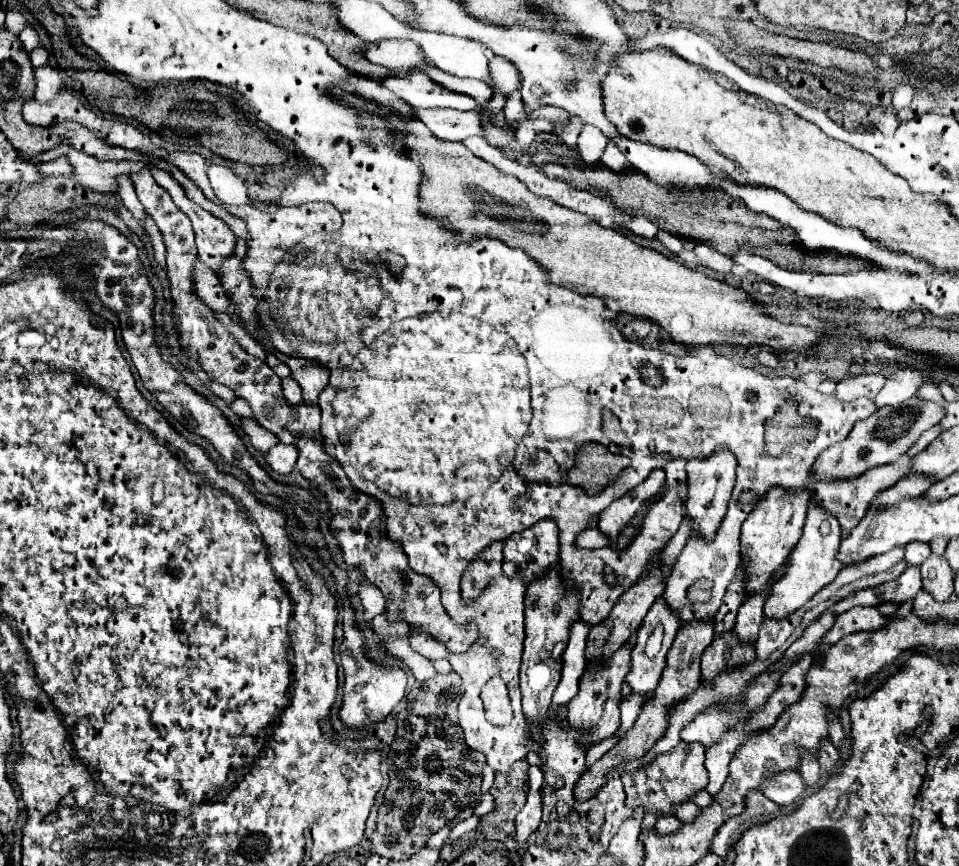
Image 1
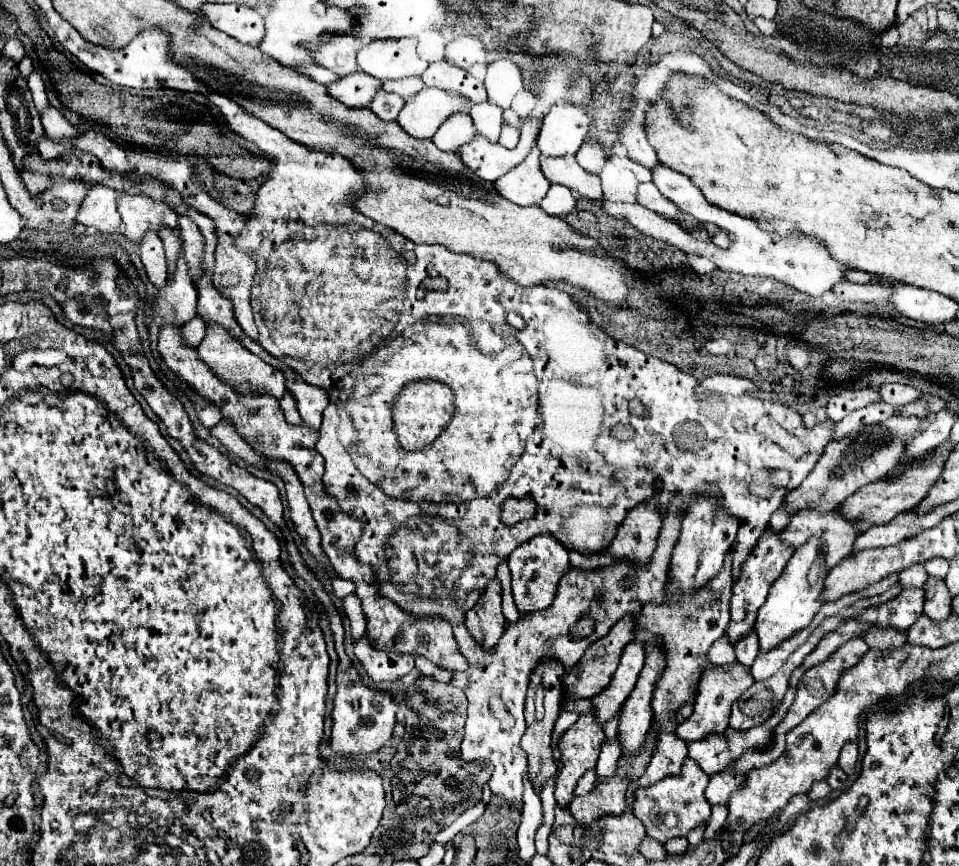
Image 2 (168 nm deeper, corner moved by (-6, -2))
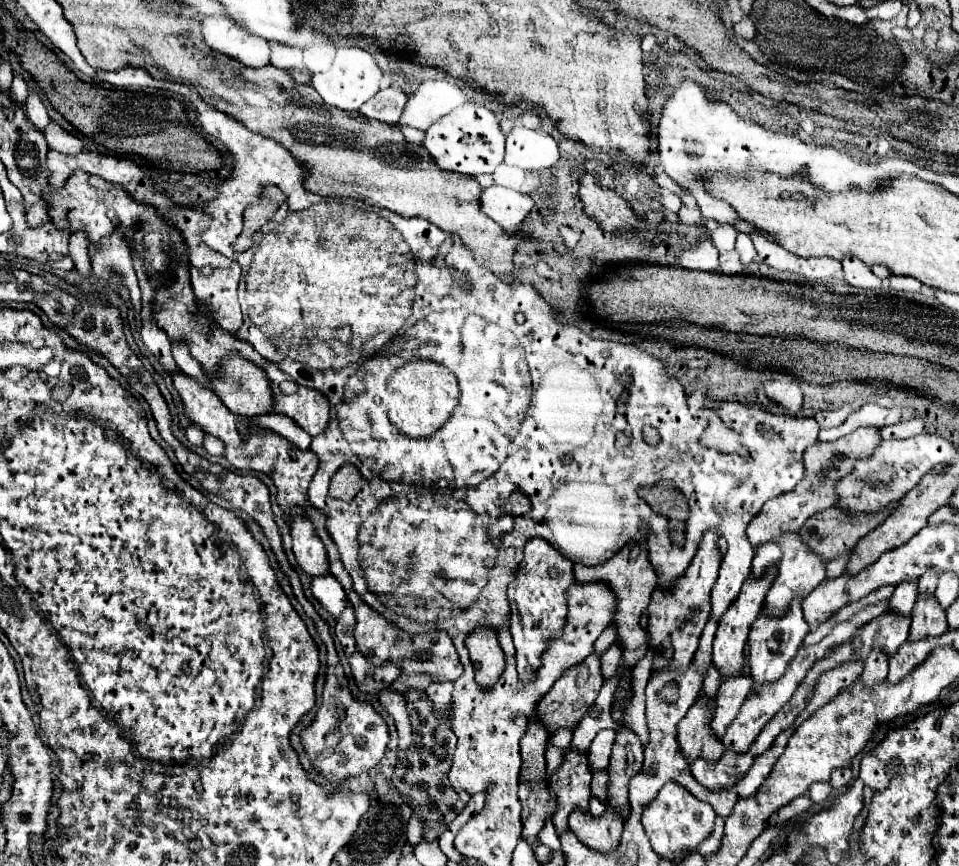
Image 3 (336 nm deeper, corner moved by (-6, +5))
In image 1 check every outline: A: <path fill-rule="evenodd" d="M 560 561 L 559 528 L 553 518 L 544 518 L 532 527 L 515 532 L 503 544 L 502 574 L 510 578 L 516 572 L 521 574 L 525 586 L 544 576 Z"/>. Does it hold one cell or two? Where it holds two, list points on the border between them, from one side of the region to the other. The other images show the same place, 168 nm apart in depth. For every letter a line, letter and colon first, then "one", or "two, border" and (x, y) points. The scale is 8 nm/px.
A: one

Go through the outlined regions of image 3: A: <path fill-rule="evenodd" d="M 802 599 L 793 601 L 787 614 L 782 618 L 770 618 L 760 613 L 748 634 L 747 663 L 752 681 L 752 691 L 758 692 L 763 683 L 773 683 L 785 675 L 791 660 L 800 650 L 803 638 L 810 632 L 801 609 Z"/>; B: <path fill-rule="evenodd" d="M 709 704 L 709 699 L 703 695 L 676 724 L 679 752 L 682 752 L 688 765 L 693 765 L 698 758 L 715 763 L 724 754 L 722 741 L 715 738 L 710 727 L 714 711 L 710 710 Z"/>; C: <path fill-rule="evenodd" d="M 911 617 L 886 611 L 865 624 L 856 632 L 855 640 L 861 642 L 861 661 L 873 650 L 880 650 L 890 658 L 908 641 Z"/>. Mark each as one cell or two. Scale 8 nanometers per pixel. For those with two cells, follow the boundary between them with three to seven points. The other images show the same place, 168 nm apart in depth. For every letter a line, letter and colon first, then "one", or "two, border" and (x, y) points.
A: one
B: one
C: one

